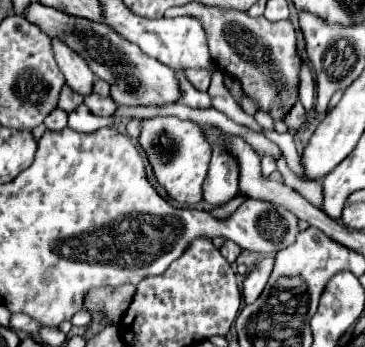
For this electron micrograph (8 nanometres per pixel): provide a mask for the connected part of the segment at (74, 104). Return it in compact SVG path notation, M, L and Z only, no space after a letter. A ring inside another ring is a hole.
M66 86L62 88L62 96L60 96L60 102L58 102L58 106L60 106L62 110L70 112L70 110L78 108L82 102L84 102L82 96L78 96L76 92L70 92L70 88L66 88Z

